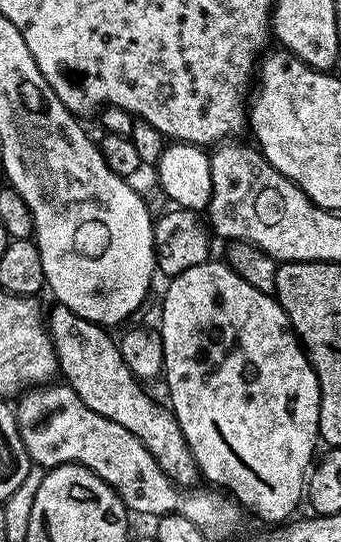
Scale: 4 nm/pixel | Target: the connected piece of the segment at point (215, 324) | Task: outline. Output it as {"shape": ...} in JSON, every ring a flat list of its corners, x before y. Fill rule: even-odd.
{"shape":[[208,259,203,263,199,263,198,266,188,267,187,271,183,271,182,274,172,278,168,282,169,286,165,289,165,298,161,301,161,329,159,328,159,336,163,347,163,355,165,356,163,382,165,381,166,387,169,388,167,405,168,408,172,409,175,419,187,439,187,445,191,447,198,474,204,480,206,477,209,480,206,482,210,486,220,487,228,496,240,502,248,512,250,509,259,520,285,523,294,516,292,513,296,511,297,504,300,501,302,504,303,494,307,489,307,470,314,460,313,448,319,445,321,388,317,382,315,371,309,362,309,356,301,348,301,342,298,341,297,334,293,332,291,323,287,319,283,307,277,302,276,296,251,287,251,283,247,283,247,279,240,277,233,270,232,265,224,260,221,261]]}

